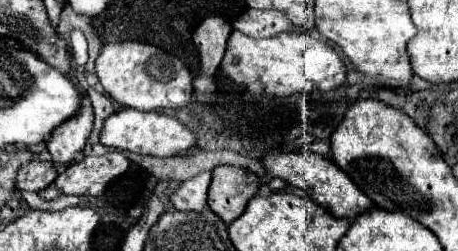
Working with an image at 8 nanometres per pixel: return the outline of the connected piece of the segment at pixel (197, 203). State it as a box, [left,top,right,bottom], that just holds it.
[170,172,212,210]

